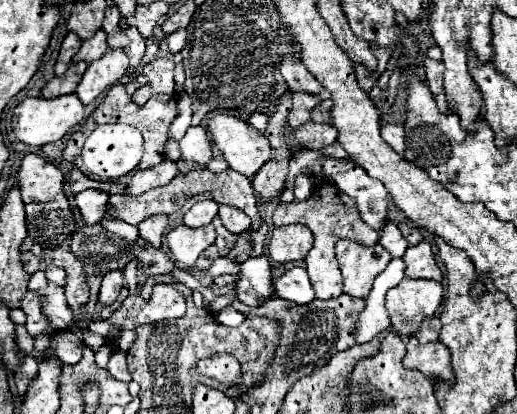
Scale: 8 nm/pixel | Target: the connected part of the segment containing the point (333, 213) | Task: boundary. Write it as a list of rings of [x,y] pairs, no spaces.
[[[322,180],[322,188],[314,188],[312,196],[306,202],[294,200],[290,204],[278,204],[272,219],[275,226],[300,223],[312,230],[314,246],[306,256],[306,270],[318,300],[330,300],[342,294],[342,280],[340,280],[338,262],[334,258],[334,244],[340,238],[352,238],[352,240],[358,240],[360,244],[376,244],[380,238],[378,232],[360,218],[354,200],[350,200],[350,196],[340,192],[338,186],[328,180]]]

